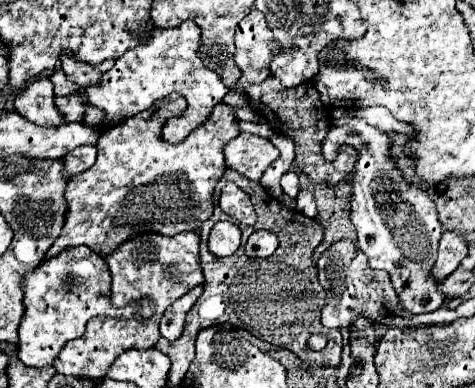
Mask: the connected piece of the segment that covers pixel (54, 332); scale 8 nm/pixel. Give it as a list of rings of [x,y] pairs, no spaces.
[[[84,246],[68,248],[54,258],[44,260],[38,268],[28,272],[28,276],[22,276],[22,290],[24,290],[24,306],[26,312],[20,322],[20,346],[16,350],[16,356],[32,368],[42,368],[46,364],[52,364],[62,346],[78,336],[84,334],[84,326],[90,318],[106,314],[114,318],[130,318],[130,316],[142,316],[148,318],[154,312],[154,304],[150,300],[140,300],[136,308],[118,310],[110,302],[110,272],[108,264],[94,254],[92,250],[86,250]]]

